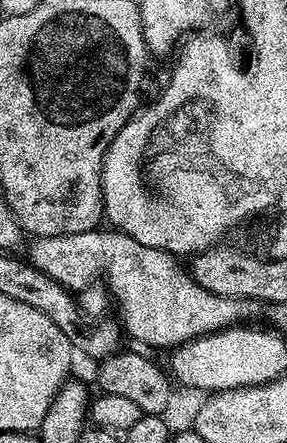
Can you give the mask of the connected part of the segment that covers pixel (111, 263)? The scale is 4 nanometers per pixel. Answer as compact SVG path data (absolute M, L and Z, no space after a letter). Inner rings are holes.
M97 228L90 232L74 232L70 236L33 237L32 247L26 253L27 261L41 270L50 280L62 284L69 292L86 288L101 276L106 283L111 301L120 309L119 325L123 333L144 346L168 346L175 348L188 342L191 338L201 338L203 334L212 334L215 330L225 330L227 326L238 326L247 323L262 310L261 303L253 298L227 298L214 292L206 292L192 279L191 273L179 266L177 255L168 254L158 248L146 248L138 244L121 230Z

